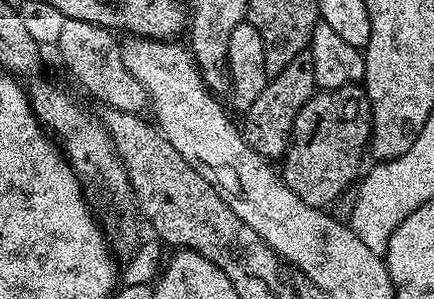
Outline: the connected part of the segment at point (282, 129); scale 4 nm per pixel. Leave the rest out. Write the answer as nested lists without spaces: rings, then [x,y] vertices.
[[[310,50],[302,51],[297,57],[293,57],[293,61],[289,61],[289,65],[285,65],[285,69],[281,69],[281,73],[268,78],[267,87],[261,93],[261,97],[257,97],[257,101],[253,101],[251,108],[242,116],[243,140],[268,161],[286,156],[297,113],[315,94],[317,88],[313,73],[313,57]]]

